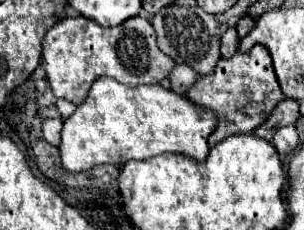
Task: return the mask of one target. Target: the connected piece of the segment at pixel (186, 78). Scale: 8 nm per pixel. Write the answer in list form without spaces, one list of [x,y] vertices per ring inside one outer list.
[[[177,64],[169,76],[171,80],[171,90],[175,94],[187,94],[187,90],[199,80],[199,74],[195,70],[191,70],[191,66],[183,66]]]

